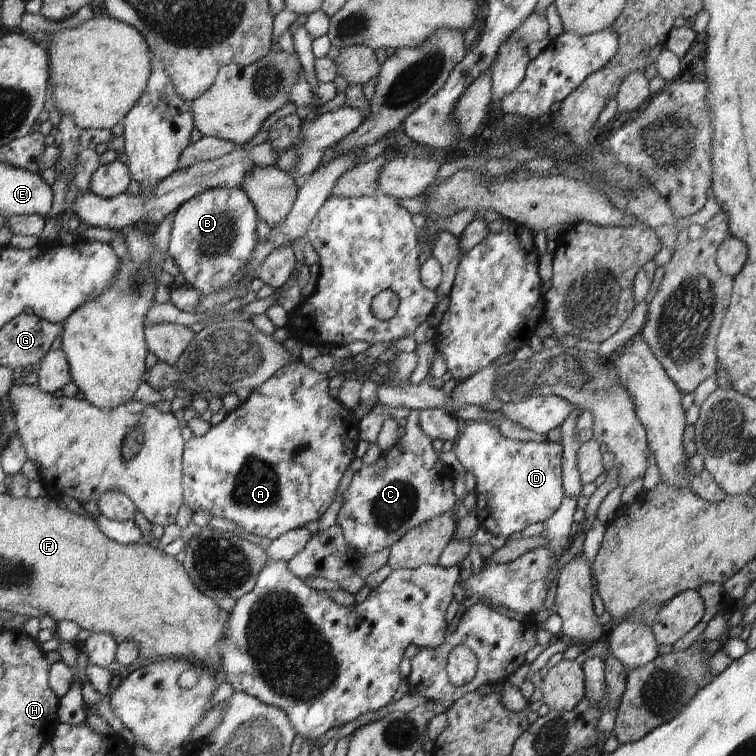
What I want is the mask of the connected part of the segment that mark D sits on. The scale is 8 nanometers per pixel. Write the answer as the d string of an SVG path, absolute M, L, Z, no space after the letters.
M474 421L467 422L467 425L461 428L460 435L456 438L454 442L453 451L456 454L459 462L462 464L462 466L464 466L465 472L472 472L472 474L474 474L474 478L476 478L476 487L474 493L477 500L477 509L475 510L475 514L478 517L478 522L480 522L479 526L490 532L492 536L498 536L498 538L508 539L510 538L510 536L512 536L512 534L516 534L516 532L522 532L522 530L524 530L526 526L532 526L535 524L546 522L546 520L548 520L548 518L550 518L550 516L552 516L552 514L554 514L554 512L556 512L556 510L560 508L560 504L564 496L564 490L562 490L561 473L561 443L549 441L548 439L542 442L509 439L502 436L500 430L497 427L497 423L491 423L487 421Z

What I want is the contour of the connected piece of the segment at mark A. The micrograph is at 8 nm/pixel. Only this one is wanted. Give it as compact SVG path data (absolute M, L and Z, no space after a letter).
M294 360L292 363L282 366L268 380L265 380L260 386L253 390L250 396L240 402L240 404L229 412L224 420L216 426L211 426L204 436L190 437L185 441L183 452L183 504L190 508L192 512L208 512L212 517L224 518L234 522L238 528L242 528L246 534L252 536L262 536L276 540L285 532L300 527L305 527L310 522L316 522L322 518L322 514L330 508L330 504L336 496L336 490L344 476L344 472L350 466L351 461L355 458L356 447L361 440L358 432L359 419L349 408L338 402L338 399L332 398L328 393L328 382L331 375L327 373L316 372L300 360Z

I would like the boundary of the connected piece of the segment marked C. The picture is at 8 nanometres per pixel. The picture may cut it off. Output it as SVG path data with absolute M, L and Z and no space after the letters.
M410 410L408 418L403 420L404 436L398 439L390 451L382 452L375 463L370 466L363 465L359 471L354 472L350 486L342 495L342 506L336 518L336 525L342 529L346 544L362 557L389 549L409 530L440 514L451 512L456 504L457 499L453 490L455 470L438 458L432 447L433 440L420 428L419 414L420 410Z

